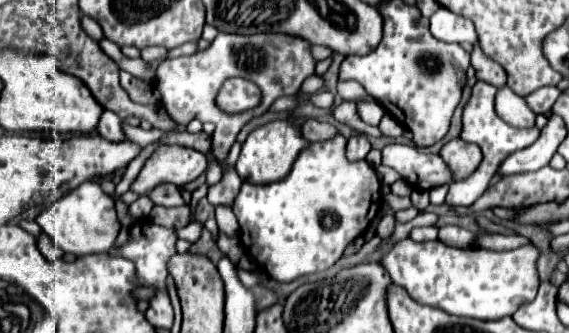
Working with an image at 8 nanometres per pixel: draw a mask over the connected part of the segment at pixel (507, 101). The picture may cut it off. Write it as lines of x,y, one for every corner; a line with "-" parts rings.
504,86
496,97
496,113
514,127
532,127
536,113
528,107
526,99

